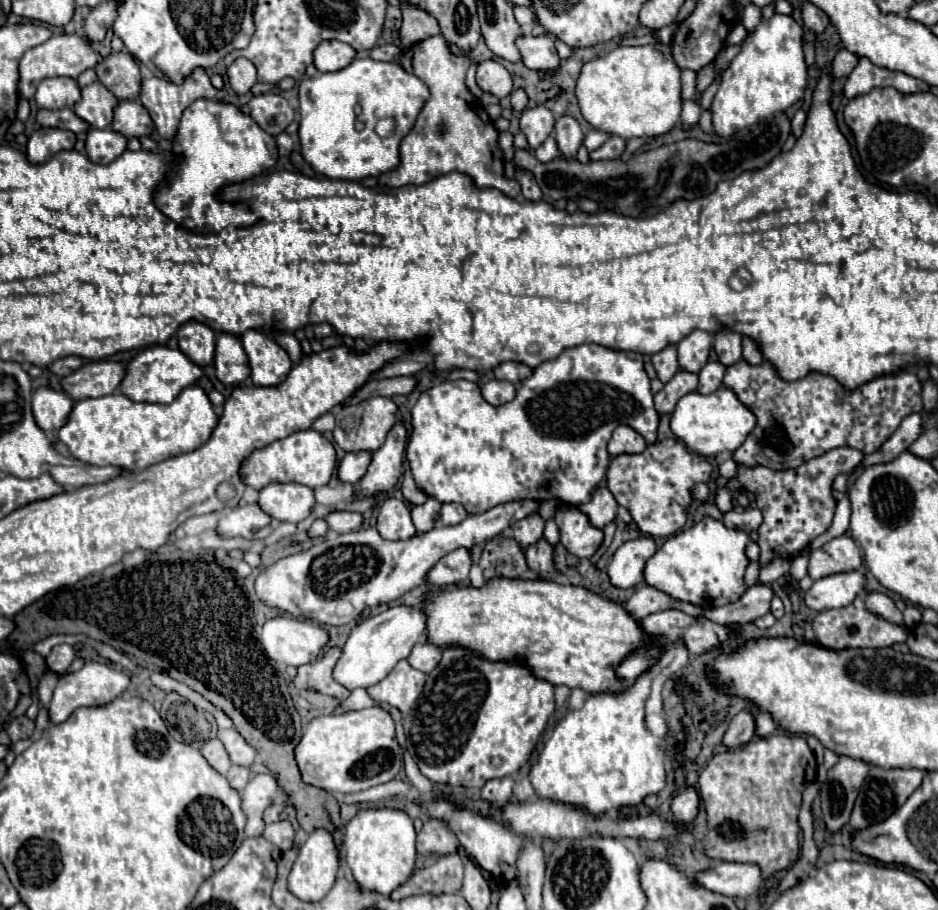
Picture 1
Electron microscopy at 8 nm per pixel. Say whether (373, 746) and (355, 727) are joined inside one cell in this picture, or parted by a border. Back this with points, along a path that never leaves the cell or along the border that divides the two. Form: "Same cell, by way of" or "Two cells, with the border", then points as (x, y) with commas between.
Same cell, by way of (370, 731)

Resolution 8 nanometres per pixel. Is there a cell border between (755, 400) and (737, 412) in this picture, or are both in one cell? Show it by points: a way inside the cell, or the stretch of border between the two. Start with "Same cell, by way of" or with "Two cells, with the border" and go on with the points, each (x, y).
Two cells, with the border (721, 387), (732, 390), (738, 397), (738, 400), (746, 408), (749, 408), (757, 418), (754, 430), (750, 432), (746, 441), (732, 455)

